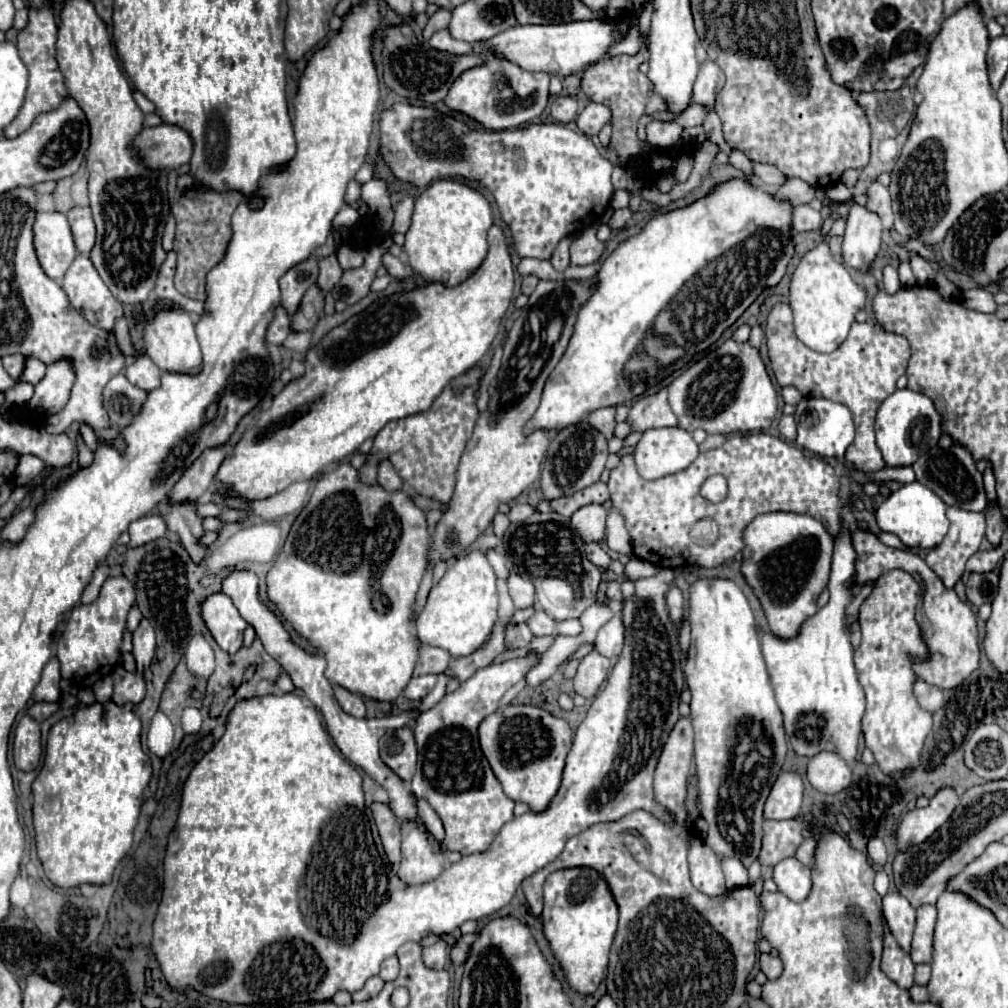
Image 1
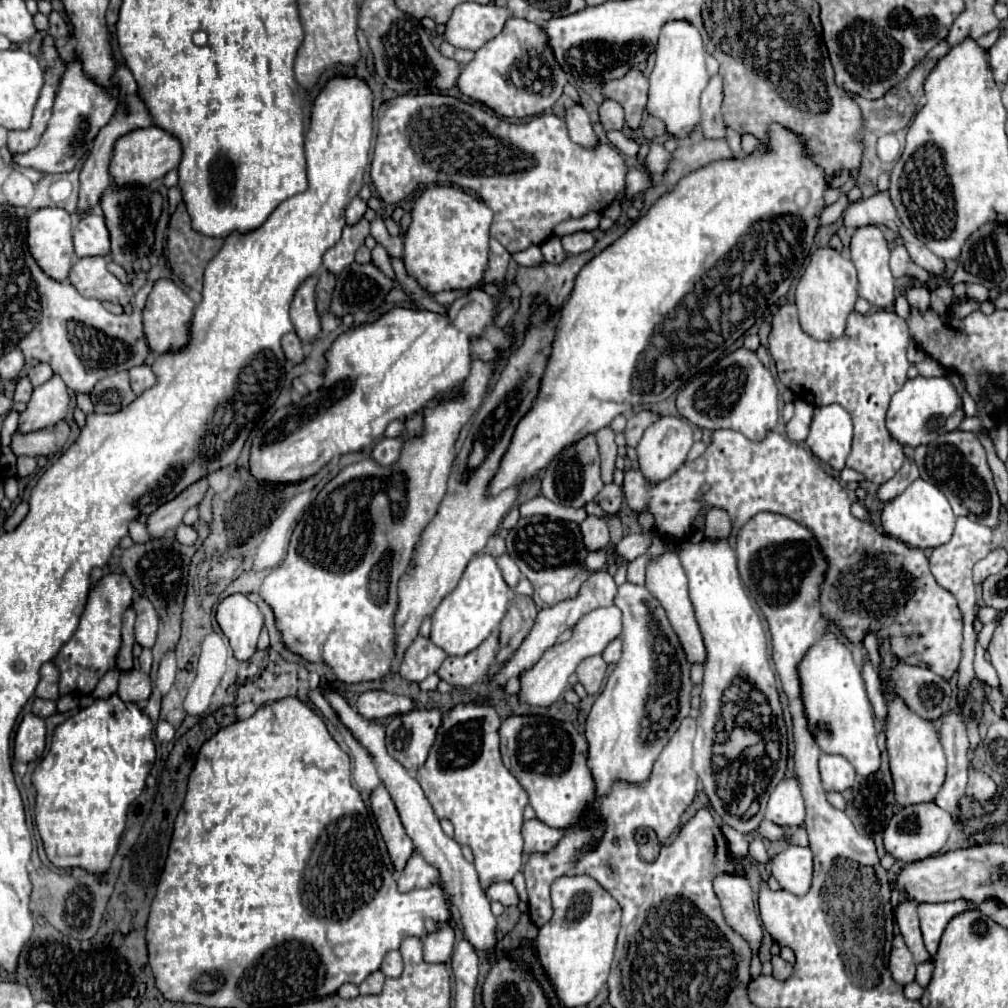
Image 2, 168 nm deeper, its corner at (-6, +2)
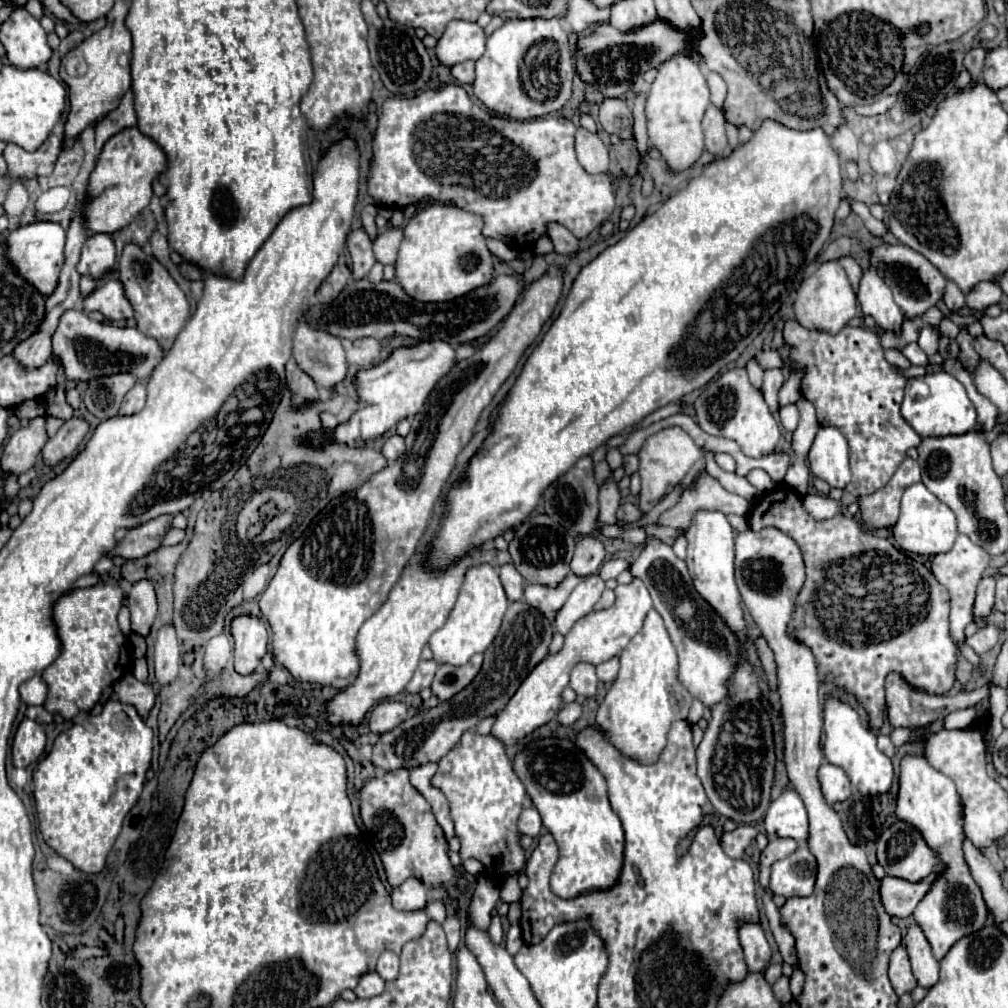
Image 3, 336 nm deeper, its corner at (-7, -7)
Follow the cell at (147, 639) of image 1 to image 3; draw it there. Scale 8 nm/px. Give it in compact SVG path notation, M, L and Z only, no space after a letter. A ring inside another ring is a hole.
M138 580L128 592L128 604L132 612L132 630L148 636L150 626L156 618L156 594L150 580Z

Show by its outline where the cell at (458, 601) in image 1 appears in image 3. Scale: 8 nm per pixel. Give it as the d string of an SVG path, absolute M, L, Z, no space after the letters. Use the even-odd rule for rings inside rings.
M490 564L472 566L470 572L466 572L466 580L462 582L458 600L446 624L440 630L436 630L428 642L428 646L432 648L434 660L438 664L462 666L474 654L482 654L492 644L494 636L498 634L506 608L508 608L508 598L504 598L504 588L500 584L500 578L494 566Z

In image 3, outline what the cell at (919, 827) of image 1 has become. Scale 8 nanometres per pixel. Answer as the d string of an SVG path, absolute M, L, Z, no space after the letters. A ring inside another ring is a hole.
M896 822L878 838L878 864L888 876L908 882L924 880L938 862L920 832L906 822Z

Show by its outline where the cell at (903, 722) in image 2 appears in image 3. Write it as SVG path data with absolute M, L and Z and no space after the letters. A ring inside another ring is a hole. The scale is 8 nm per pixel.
M904 756L902 758L902 764L900 764L900 792L898 792L896 816L900 820L912 824L914 828L918 828L920 834L922 834L922 838L930 846L930 850L934 854L938 854L940 862L944 864L940 876L934 880L930 892L920 900L920 904L916 906L916 910L912 914L914 920L918 922L918 926L910 926L908 934L904 938L904 944L906 944L910 962L912 962L912 972L914 972L918 984L922 988L930 990L938 982L938 970L940 970L938 960L942 960L948 954L948 950L960 938L970 936L970 934L974 934L974 932L978 932L978 930L982 930L986 926L988 908L986 908L986 902L982 898L982 890L978 888L978 884L970 876L970 868L968 868L968 864L964 860L964 852L962 852L962 842L964 842L964 808L962 808L962 800L958 796L956 784L948 776L944 776L942 772L938 772L936 768L932 768L924 756Z

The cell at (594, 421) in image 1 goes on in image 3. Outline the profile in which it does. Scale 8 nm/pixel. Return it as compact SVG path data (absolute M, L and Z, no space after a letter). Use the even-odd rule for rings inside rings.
M610 478L602 488L600 488L600 514L598 514L598 524L616 524L616 510L620 506L622 498L620 498L620 490L618 484Z

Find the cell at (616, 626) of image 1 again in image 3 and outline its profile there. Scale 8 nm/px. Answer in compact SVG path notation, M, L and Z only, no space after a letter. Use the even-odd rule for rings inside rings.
M612 658L600 666L596 666L596 674L600 682L614 682L618 676L618 658Z

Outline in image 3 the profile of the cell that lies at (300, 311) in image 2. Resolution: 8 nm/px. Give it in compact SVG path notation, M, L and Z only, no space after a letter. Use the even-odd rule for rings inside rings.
M304 320L296 326L292 356L296 364L316 382L316 386L326 392L334 392L346 378L348 364L340 338L330 336L328 332L312 330Z

